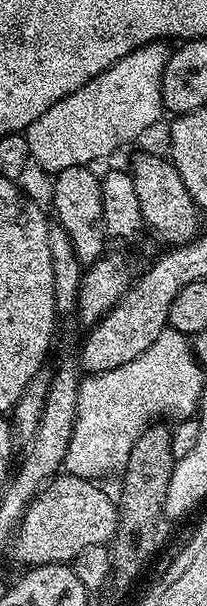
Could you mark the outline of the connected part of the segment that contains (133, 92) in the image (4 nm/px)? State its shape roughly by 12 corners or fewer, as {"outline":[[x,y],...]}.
{"outline":[[153,41],[24,130],[47,175],[114,153],[164,116]]}

